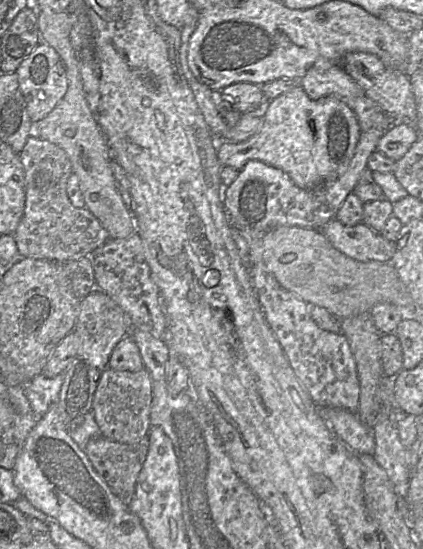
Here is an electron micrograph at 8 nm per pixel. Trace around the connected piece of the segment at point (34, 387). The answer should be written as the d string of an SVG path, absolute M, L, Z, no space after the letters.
M64 372L54 377L46 377L41 373L24 387L25 396L38 418L42 418L51 405L57 402L63 381Z

